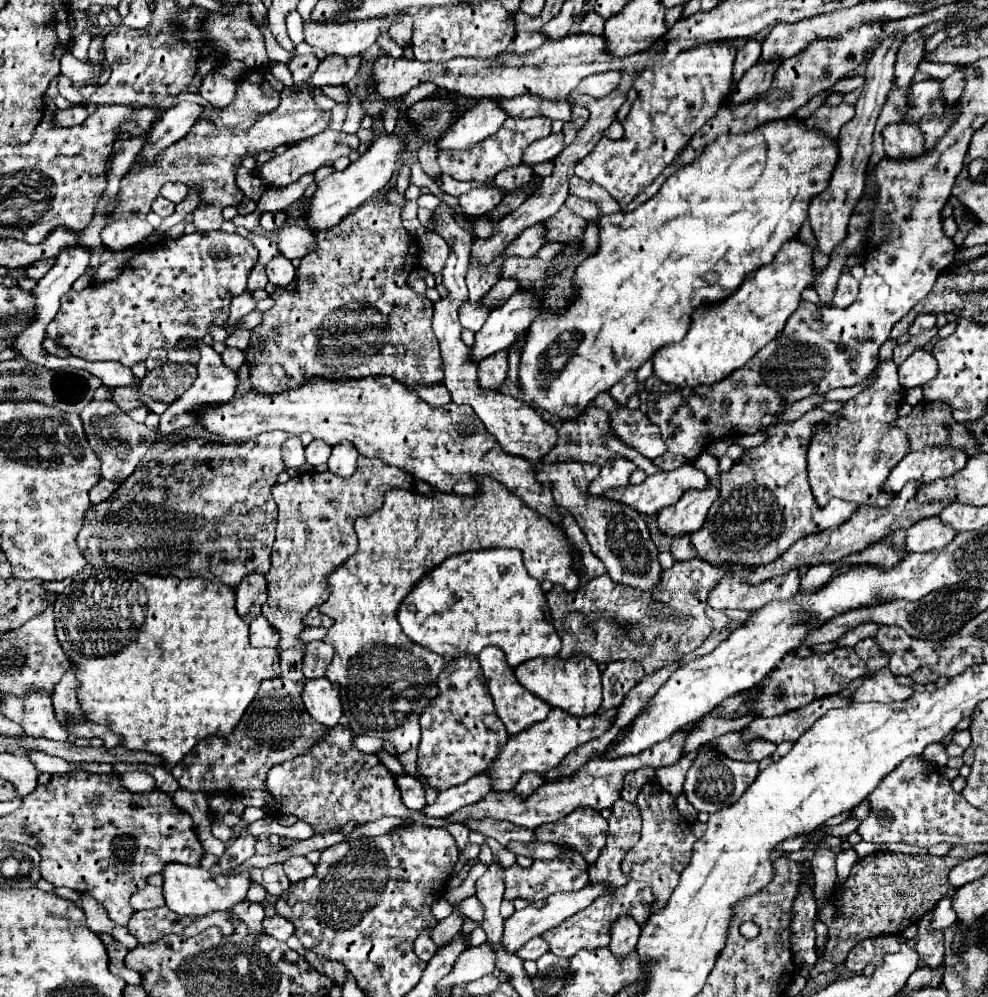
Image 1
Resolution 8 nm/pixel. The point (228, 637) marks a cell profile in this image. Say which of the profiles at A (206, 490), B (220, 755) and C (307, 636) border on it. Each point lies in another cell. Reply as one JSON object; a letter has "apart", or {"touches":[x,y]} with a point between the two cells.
{"A":{"touches":[161,576]},"B":{"touches":[240,718]},"C":"apart"}

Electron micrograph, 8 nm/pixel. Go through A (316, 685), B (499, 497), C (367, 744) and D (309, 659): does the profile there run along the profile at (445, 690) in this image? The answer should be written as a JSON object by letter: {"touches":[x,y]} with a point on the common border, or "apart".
{"A":"apart","B":{"touches":[427,704]},"C":"apart","D":"apart"}

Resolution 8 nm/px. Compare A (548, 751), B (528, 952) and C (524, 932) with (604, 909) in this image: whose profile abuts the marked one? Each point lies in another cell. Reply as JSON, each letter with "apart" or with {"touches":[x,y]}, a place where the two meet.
{"A":"apart","B":{"touches":[546,942]},"C":{"touches":[573,913]}}

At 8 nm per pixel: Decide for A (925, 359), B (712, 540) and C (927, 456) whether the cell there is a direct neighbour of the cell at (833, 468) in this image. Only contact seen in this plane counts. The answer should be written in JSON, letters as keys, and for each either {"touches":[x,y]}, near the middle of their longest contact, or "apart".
{"A":{"touches":[898,380]},"B":{"touches":[807,472]},"C":{"touches":[889,472]}}

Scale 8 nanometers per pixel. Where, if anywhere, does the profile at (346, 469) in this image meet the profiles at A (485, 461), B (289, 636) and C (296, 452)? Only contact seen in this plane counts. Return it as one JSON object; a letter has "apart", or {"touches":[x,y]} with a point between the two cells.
{"A":{"touches":[350,443]},"B":{"touches":[345,476]},"C":"apart"}

